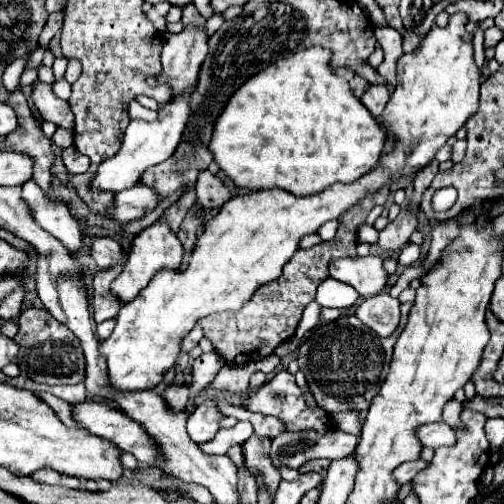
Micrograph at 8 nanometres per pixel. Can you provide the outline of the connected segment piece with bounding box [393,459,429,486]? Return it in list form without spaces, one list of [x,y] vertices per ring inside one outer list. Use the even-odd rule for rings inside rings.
[[[422,459],[403,463],[394,470],[394,478],[402,486],[411,482],[412,479],[418,474],[418,472],[426,468],[428,464],[428,461]]]

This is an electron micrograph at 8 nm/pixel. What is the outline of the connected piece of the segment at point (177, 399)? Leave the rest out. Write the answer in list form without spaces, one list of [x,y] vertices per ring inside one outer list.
[[[168,385],[164,391],[162,391],[162,399],[168,403],[168,407],[172,411],[182,411],[188,403],[188,397],[190,397],[190,389],[188,387],[178,387],[178,385]]]

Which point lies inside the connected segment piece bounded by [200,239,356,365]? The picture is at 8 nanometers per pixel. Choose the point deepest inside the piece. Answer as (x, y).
(270, 317)

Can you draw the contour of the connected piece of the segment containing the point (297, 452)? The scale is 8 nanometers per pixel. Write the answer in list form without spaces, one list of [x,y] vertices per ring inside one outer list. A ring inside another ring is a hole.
[[[286,431],[272,441],[272,461],[298,469],[302,463],[318,457],[344,459],[354,453],[358,439],[358,435],[346,431],[330,431],[330,435],[290,435],[290,431]]]

